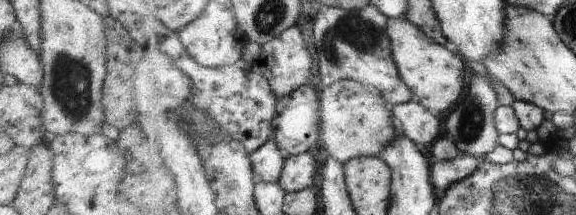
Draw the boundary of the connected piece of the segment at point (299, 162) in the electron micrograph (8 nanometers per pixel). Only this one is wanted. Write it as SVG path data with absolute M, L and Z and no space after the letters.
M314 153L287 156L280 184L288 193L302 191L315 185L317 175L317 159Z

